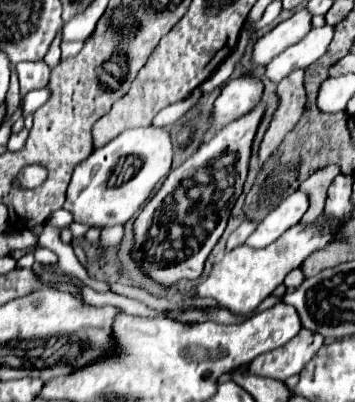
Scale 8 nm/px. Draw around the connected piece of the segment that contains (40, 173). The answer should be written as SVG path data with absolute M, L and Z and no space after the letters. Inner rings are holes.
M26 167L22 169L22 173L16 177L16 185L20 187L38 187L42 181L46 179L46 171L42 167Z

